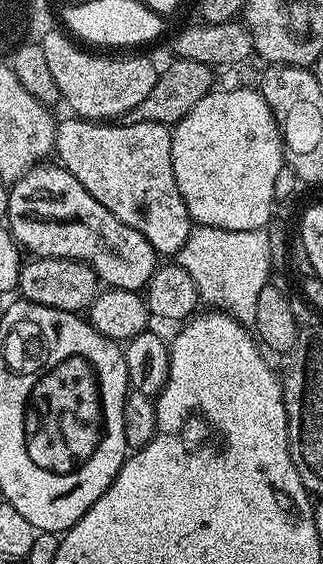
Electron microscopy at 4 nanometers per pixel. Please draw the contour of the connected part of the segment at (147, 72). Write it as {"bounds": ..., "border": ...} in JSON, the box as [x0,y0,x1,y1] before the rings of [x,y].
{"bounds":[38,30,158,122],"border":[[[58,30],[43,33],[38,43],[57,84],[59,99],[65,100],[77,117],[93,122],[115,121],[142,102],[156,84],[158,68],[144,56],[124,56],[121,60],[95,56],[95,51],[85,50],[71,35],[63,36]]]}

